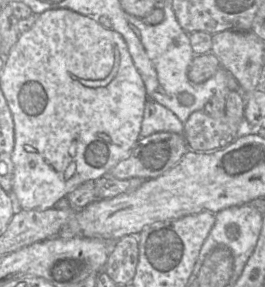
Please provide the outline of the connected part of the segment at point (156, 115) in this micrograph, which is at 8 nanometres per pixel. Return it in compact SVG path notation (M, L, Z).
M148 99L145 104L140 137L147 137L157 132L183 134L184 123L170 109L152 99Z

